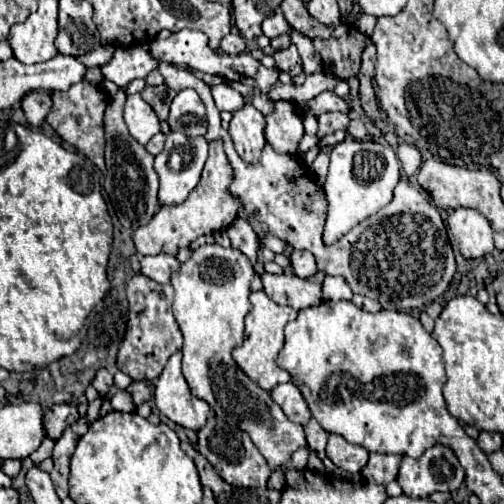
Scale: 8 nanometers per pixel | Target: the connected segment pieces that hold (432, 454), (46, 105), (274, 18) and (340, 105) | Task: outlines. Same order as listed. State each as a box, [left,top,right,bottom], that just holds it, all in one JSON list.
[[396,444,464,498],[22,92,52,126],[262,10,290,40],[300,92,350,116]]

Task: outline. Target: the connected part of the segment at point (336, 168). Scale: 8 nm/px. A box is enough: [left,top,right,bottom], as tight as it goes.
[324,140,400,244]

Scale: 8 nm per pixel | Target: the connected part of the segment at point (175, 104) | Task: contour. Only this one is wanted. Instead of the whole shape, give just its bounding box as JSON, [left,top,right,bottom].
[168,88,206,136]

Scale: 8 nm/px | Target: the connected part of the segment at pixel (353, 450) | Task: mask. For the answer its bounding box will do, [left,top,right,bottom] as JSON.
[326,434,368,472]

